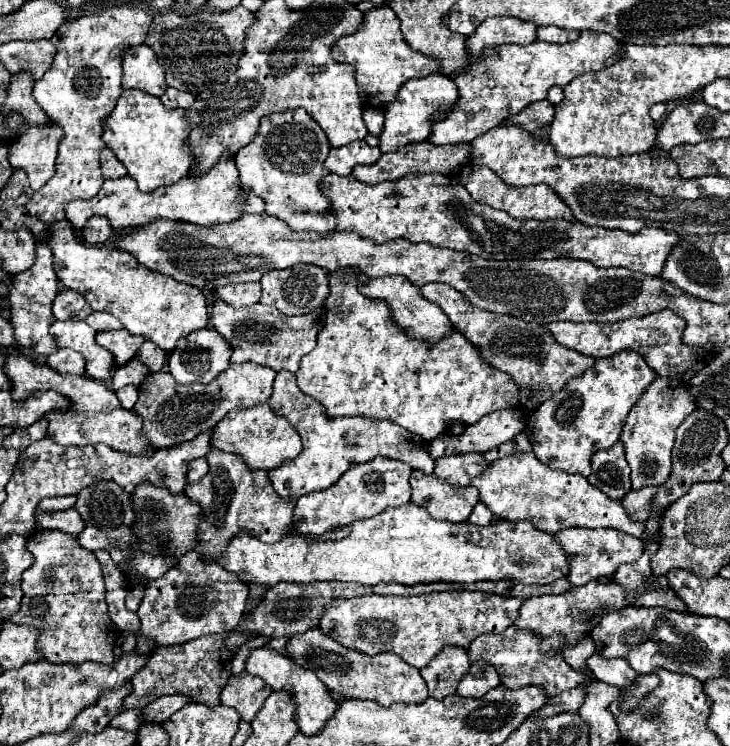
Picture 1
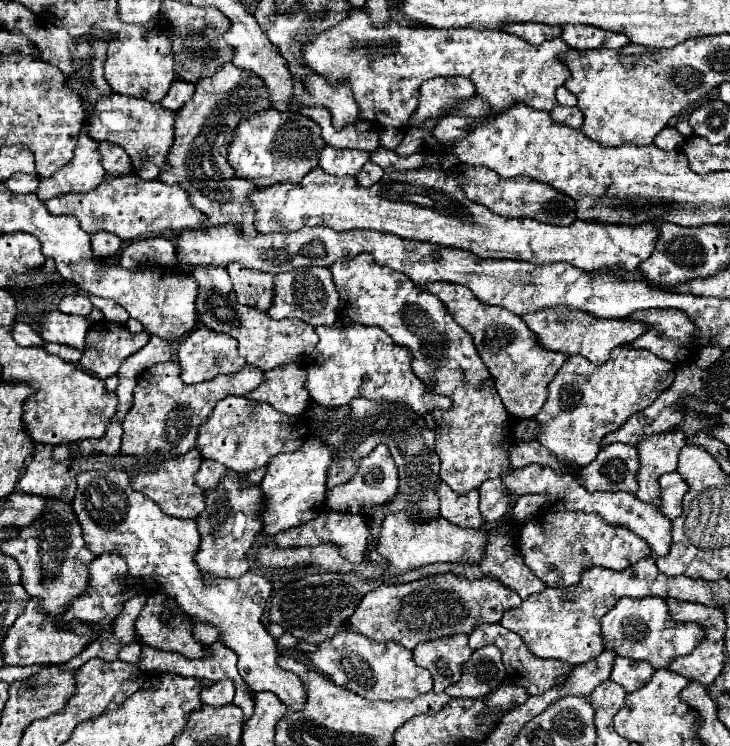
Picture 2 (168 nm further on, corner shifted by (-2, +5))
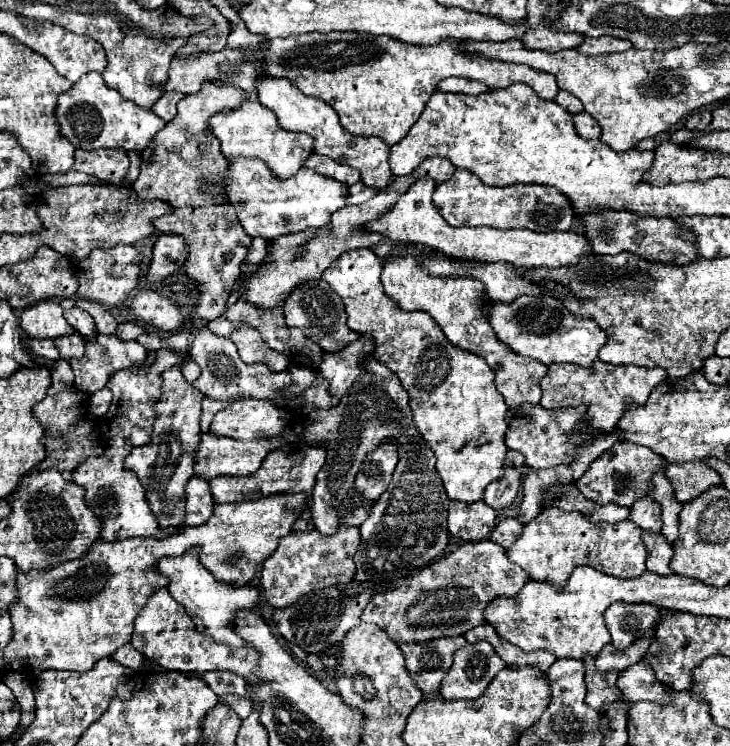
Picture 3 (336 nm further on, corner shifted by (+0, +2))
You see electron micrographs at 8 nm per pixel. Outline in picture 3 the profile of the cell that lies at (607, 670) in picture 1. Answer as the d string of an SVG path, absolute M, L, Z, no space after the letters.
M639 661L621 671L617 679L617 689L629 703L655 701L665 705L669 701L669 695L665 695L663 685L657 683L657 677L653 675L653 667L649 667L649 663L645 661Z

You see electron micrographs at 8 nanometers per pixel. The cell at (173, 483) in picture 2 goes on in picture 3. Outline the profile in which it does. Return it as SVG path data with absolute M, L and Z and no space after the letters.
M193 475L189 477L187 485L185 485L185 519L183 525L201 525L205 523L211 513L213 513L213 497L209 491L209 483L199 477Z

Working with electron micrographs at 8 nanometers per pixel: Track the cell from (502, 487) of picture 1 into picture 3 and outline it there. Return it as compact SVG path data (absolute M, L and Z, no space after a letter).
M643 531L643 543L647 547L647 569L659 575L669 575L669 559L673 555L673 547L671 543L665 539L665 535L661 533L651 533L651 531Z

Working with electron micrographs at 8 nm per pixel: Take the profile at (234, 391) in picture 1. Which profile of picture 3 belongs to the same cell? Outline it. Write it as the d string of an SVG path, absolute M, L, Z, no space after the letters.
M179 367L163 371L161 381L161 399L153 403L157 417L153 421L151 441L141 447L133 447L133 451L125 457L125 469L139 477L141 485L145 487L151 511L155 513L161 527L179 527L185 515L185 479L193 475L193 455L201 433L201 401L205 395L201 395L201 391L197 391L183 377Z

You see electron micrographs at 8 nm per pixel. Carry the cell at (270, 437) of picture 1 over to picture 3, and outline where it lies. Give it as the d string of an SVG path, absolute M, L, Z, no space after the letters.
M211 431L201 435L199 447L197 447L197 455L195 455L195 473L203 475L205 479L213 479L217 475L233 475L233 477L241 477L241 475L251 475L259 469L261 461L267 457L267 453L279 449L285 445L285 439L255 439L255 441L239 441L239 439L231 439L231 437L219 437Z

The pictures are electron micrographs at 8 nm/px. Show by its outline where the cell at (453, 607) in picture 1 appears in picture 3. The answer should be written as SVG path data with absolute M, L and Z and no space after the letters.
M487 539L477 541L477 543L465 543L457 551L439 559L437 563L427 565L419 575L415 575L411 579L409 585L375 595L367 603L367 607L363 609L359 619L365 623L379 625L393 643L425 643L425 641L433 641L439 637L465 635L469 629L477 627L479 623L485 623L483 613L493 599L497 599L501 595L505 595L505 597L517 595L527 581L529 581L529 575L521 567L517 567L515 563L509 561L509 557L505 555L505 549L501 545L487 541Z

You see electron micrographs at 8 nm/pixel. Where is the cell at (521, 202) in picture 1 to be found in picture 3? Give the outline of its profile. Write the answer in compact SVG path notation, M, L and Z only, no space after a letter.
M457 169L453 177L439 183L433 193L433 203L441 209L441 215L449 225L487 225L497 229L531 229L531 231L569 231L575 219L569 199L553 187L545 185L509 185L489 187L477 179L477 175Z

